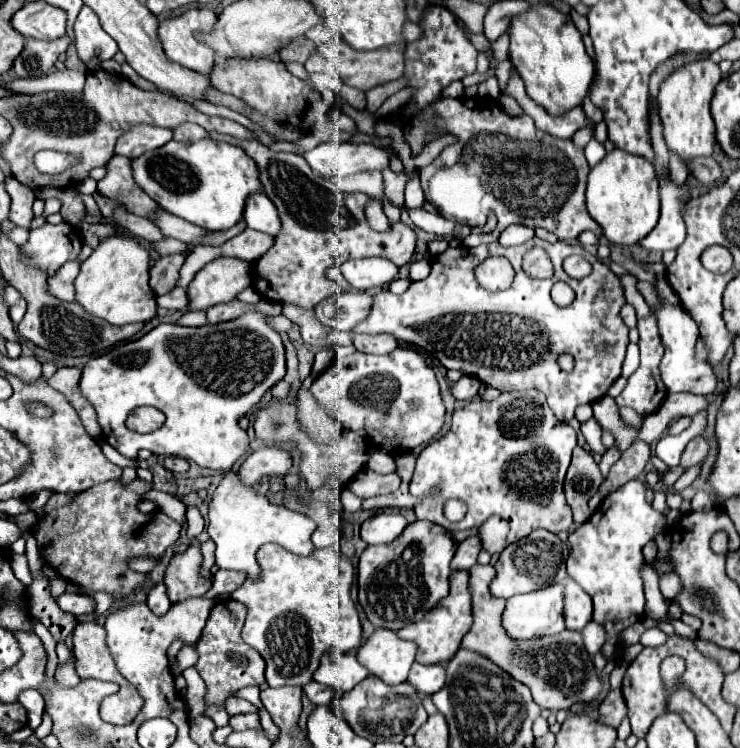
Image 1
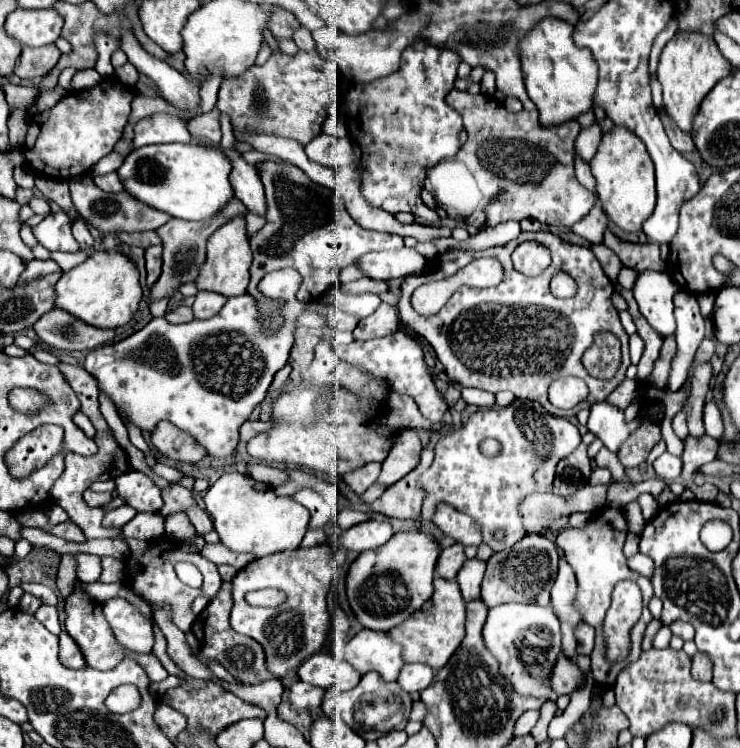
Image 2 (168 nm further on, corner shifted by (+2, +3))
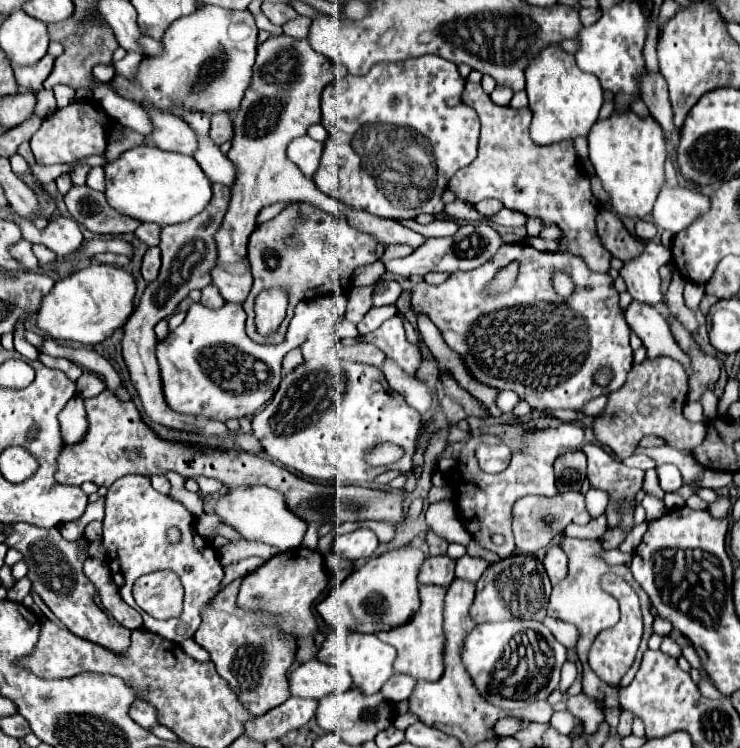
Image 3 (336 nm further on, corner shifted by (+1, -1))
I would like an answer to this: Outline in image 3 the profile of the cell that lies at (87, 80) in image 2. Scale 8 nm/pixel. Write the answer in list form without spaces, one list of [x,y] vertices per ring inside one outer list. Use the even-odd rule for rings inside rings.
[[[98,65],[96,69],[92,69],[92,73],[94,73],[94,77],[96,77],[98,81],[102,81],[102,83],[112,81],[112,77],[116,75],[116,71],[114,71],[112,65]]]

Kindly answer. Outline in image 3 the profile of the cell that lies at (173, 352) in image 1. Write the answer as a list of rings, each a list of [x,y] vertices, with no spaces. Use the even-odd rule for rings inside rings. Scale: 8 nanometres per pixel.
[[[302,301],[296,305],[294,317],[288,327],[286,341],[280,345],[256,345],[250,341],[250,337],[244,331],[246,313],[242,305],[238,303],[226,303],[220,309],[208,309],[200,303],[192,303],[188,309],[188,315],[180,327],[170,331],[170,335],[156,345],[156,359],[160,365],[160,379],[162,379],[162,391],[168,407],[182,415],[194,415],[204,419],[214,419],[220,423],[226,423],[228,419],[240,419],[246,415],[252,415],[256,409],[266,405],[266,401],[272,399],[272,395],[278,389],[280,375],[282,375],[282,359],[288,351],[300,347],[306,339],[306,333],[312,327],[312,319],[316,315],[314,301]]]

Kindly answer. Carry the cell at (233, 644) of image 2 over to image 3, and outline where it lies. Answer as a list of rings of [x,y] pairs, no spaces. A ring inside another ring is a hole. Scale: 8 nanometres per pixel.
[[[242,579],[232,581],[202,611],[202,623],[194,633],[194,641],[210,653],[218,675],[228,681],[244,707],[254,715],[264,715],[290,697],[286,671],[294,663],[296,645],[276,633],[268,615],[250,613],[236,605],[240,583]]]

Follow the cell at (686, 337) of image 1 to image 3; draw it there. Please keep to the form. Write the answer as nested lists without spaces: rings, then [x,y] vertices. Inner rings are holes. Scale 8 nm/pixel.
[[[648,241],[640,257],[632,259],[630,263],[624,263],[620,275],[624,277],[632,299],[652,307],[660,305],[662,279],[658,275],[658,269],[666,265],[670,259],[672,259],[670,249],[666,249],[662,243]]]

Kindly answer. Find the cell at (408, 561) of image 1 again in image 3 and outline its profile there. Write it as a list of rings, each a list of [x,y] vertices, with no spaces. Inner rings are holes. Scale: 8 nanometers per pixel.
[[[400,547],[392,549],[380,557],[372,557],[352,575],[331,588],[328,598],[315,606],[328,627],[336,633],[378,633],[388,631],[398,625],[404,625],[412,619],[416,609],[420,609],[420,595],[418,595],[418,575],[426,561],[426,555],[416,547]],[[339,616],[346,621],[346,627],[338,624]],[[346,630],[346,632],[345,632]]]

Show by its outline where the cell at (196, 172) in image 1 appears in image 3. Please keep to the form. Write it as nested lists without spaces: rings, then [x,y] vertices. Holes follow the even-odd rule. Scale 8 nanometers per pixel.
[[[140,145],[140,147],[134,147],[122,153],[114,163],[108,163],[104,171],[106,171],[108,203],[114,209],[120,209],[120,213],[128,213],[128,217],[136,217],[138,221],[152,221],[158,225],[174,225],[174,223],[188,221],[196,217],[198,213],[202,213],[214,195],[212,181],[204,175],[202,167],[198,165],[194,157],[172,153],[172,151],[162,151],[162,149],[148,147],[148,145]]]

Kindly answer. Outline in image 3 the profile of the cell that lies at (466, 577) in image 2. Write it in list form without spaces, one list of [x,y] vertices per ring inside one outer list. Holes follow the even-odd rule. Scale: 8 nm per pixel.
[[[464,555],[456,561],[456,577],[470,581],[470,583],[476,583],[488,565],[490,563],[486,563],[484,559],[474,559],[470,555]]]

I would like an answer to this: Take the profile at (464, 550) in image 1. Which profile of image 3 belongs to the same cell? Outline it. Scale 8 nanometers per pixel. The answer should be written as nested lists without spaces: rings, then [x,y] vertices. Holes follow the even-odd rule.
[[[448,555],[428,557],[424,561],[424,569],[420,571],[420,583],[422,585],[442,585],[442,587],[448,587],[456,579],[454,565],[456,565],[456,561],[450,559]]]

